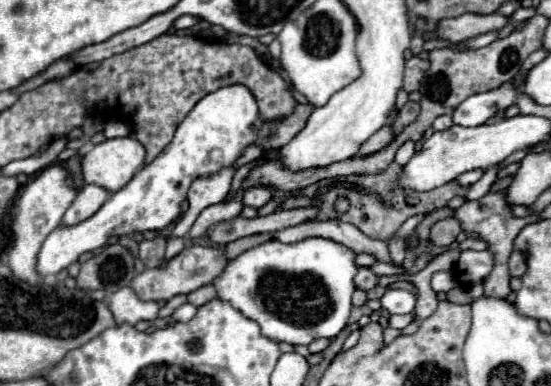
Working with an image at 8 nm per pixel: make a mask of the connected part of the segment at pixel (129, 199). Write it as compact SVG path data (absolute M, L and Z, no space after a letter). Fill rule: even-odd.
M241 84L219 88L201 98L179 124L171 144L161 156L157 156L157 160L153 160L153 164L141 168L123 190L111 194L91 218L71 228L59 226L45 238L37 256L37 274L59 274L69 264L77 262L81 254L103 248L111 236L163 230L169 226L179 216L179 206L187 196L189 184L199 176L215 174L223 166L233 164L237 156L253 144L261 124L263 120L257 116L253 94Z

